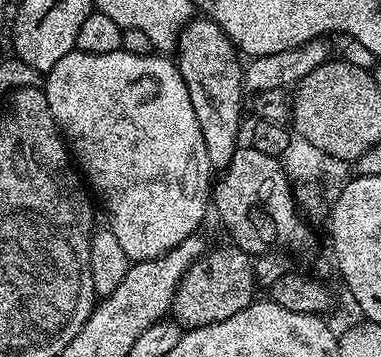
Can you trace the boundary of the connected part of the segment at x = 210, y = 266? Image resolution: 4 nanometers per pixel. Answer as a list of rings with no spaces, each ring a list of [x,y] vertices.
[[[228,246],[204,252],[203,257],[181,278],[175,301],[171,304],[170,315],[176,324],[184,329],[209,326],[211,323],[225,322],[241,310],[245,310],[256,299],[255,266],[252,253]]]

